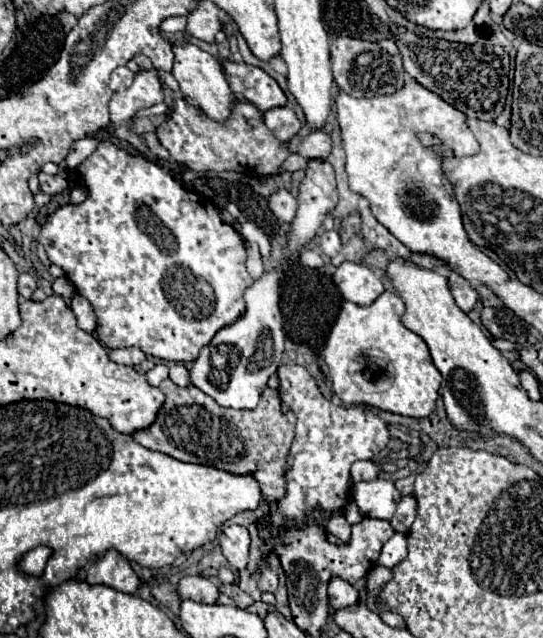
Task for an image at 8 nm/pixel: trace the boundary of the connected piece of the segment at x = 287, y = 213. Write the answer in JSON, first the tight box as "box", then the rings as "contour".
{"box":[267,189,297,223],"contour":[[[279,189],[273,195],[267,197],[269,201],[269,209],[273,211],[273,215],[285,223],[291,223],[291,219],[297,213],[297,199],[287,191],[287,189]]]}

